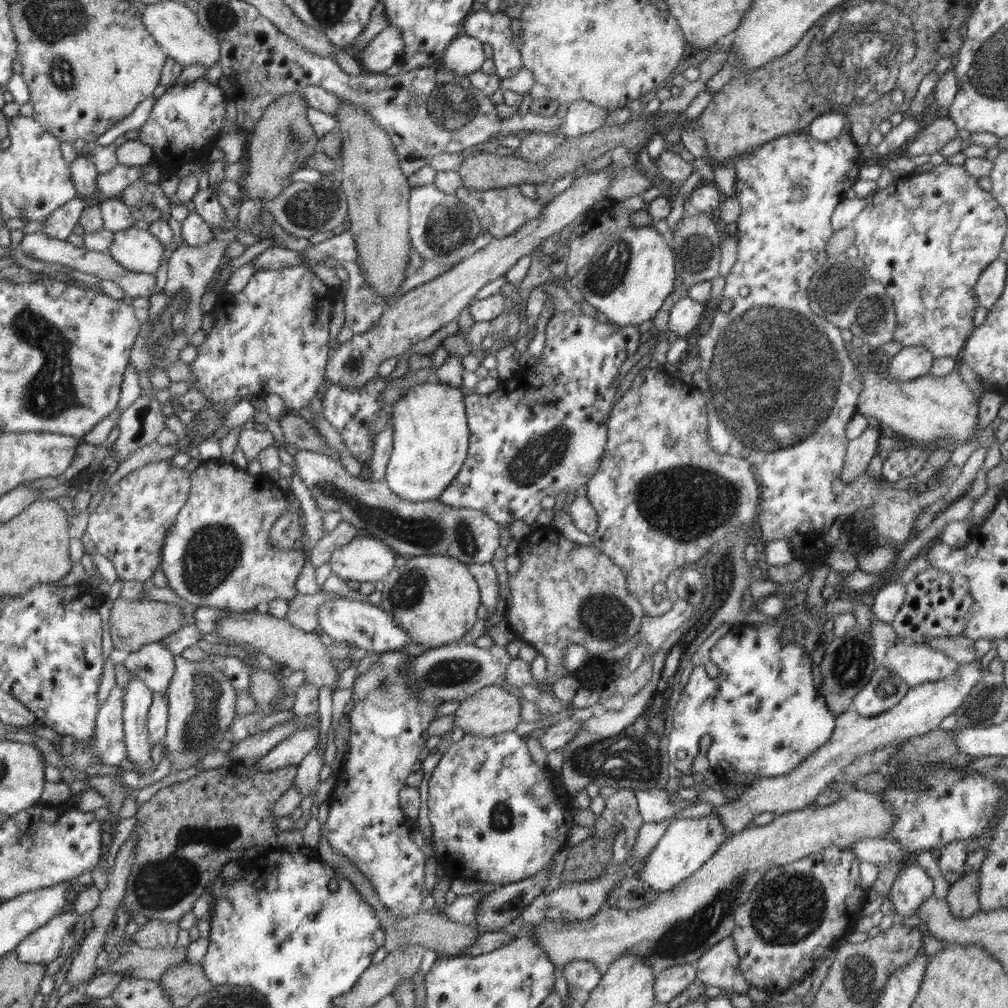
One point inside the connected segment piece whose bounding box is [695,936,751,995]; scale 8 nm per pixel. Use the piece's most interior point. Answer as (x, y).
(719, 966)

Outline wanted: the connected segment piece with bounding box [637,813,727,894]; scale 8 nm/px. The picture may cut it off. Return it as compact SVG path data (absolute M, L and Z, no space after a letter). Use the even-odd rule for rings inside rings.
M714 813L703 817L674 820L659 838L654 850L646 857L637 878L648 885L650 890L655 890L659 894L666 892L693 875L726 839L724 826L718 822L718 817Z

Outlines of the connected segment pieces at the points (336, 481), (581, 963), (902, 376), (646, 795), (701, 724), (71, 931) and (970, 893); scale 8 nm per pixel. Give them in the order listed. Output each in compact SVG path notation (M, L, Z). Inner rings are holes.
M299 449L293 459L296 460L300 478L306 484L306 488L310 490L312 498L316 500L321 511L341 512L342 521L355 526L361 534L379 539L396 554L407 557L450 556L467 566L492 562L494 550L499 546L503 524L492 520L485 512L471 508L452 508L447 504L442 504L438 499L422 502L404 500L392 492L384 480L376 482L371 479L360 480L360 478L350 475L337 460L326 453Z
M571 960L561 967L568 986L572 985L578 991L583 1003L588 1000L590 992L597 988L600 982L602 973L596 967L589 960Z
M924 346L902 348L892 357L887 367L887 375L893 381L907 381L930 372L933 356Z
M645 788L635 791L637 809L644 823L660 823L673 818L678 808L670 803L664 788Z
M784 609L776 618L771 618L768 624L761 623L759 626L748 624L740 624L739 626L734 625L730 631L724 634L724 636L710 648L710 660L721 669L721 674L718 674L716 678L708 678L704 665L694 666L690 680L688 680L686 687L683 688L683 692L677 702L675 713L673 714L671 731L668 737L667 753L669 754L669 762L674 764L674 768L676 768L678 773L691 774L691 766L700 750L699 744L702 736L710 736L711 738L710 746L708 746L707 758L712 770L724 776L724 778L730 778L730 780L736 780L736 782L742 782L742 784L749 785L759 778L770 778L788 774L801 764L809 754L812 754L830 740L835 727L835 715L828 708L825 698L821 696L819 690L815 686L812 674L812 660L810 656L806 654L806 649L803 646L796 644L795 641L783 642L781 639L783 635L782 627L784 627L786 620L790 621L790 619L792 619L792 614Z
M62 912L31 932L16 948L20 962L46 965L61 956L72 956L84 935L84 915Z
M979 871L965 874L952 883L945 898L951 913L955 917L965 919L980 912L979 890Z

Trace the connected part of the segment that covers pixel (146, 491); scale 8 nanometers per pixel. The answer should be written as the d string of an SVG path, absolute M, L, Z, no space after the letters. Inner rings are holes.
M171 458L164 459L160 462L148 463L144 467L128 473L118 483L114 484L103 493L101 503L96 506L96 510L94 512L89 513L87 529L85 532L94 543L96 553L101 554L112 561L112 564L116 569L116 573L118 573L118 577L121 581L134 580L144 583L146 580L151 580L157 569L162 570L162 546L164 546L164 537L166 536L168 529L173 526L178 513L181 511L183 504L186 502L187 496L189 495L189 478L191 475L191 472L186 471L184 467L174 467L172 463L169 463L170 459Z

